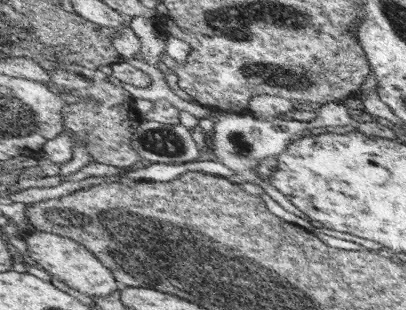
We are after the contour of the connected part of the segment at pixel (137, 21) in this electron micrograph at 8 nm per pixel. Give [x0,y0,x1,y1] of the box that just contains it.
[126,16,166,68]

